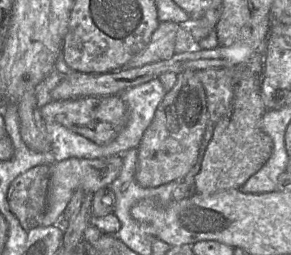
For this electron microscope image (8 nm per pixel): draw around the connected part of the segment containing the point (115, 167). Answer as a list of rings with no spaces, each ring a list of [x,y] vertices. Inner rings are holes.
[[[122,155],[98,159],[69,158],[55,162],[50,166],[50,182],[47,209],[42,219],[42,226],[52,226],[60,223],[66,206],[76,190],[85,193],[95,193],[101,188],[109,187],[119,176],[123,167]]]

